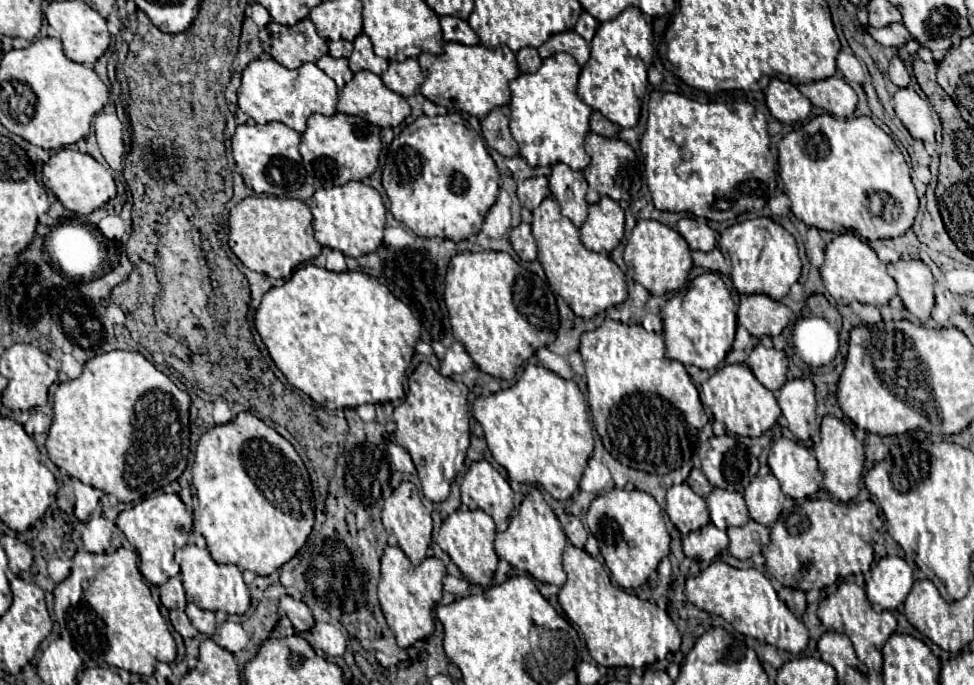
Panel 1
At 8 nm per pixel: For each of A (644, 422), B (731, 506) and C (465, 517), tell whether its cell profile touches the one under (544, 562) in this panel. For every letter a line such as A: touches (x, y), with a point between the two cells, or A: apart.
A: apart
B: apart
C: touches (493, 546)

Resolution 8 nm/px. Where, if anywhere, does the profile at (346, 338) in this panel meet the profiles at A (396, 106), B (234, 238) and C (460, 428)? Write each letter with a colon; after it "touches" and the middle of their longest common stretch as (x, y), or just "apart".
A: apart
B: touches (295, 269)
C: touches (404, 394)

